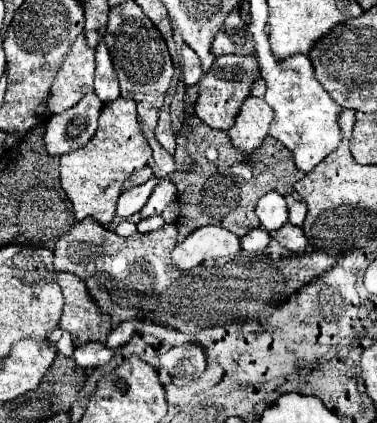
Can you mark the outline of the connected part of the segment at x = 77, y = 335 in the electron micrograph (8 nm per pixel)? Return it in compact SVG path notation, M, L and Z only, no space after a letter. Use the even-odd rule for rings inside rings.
M57 272L57 284L65 296L59 326L71 334L75 344L85 344L89 340L105 344L105 336L111 328L111 316L99 310L95 300L87 294L85 282L75 274Z

